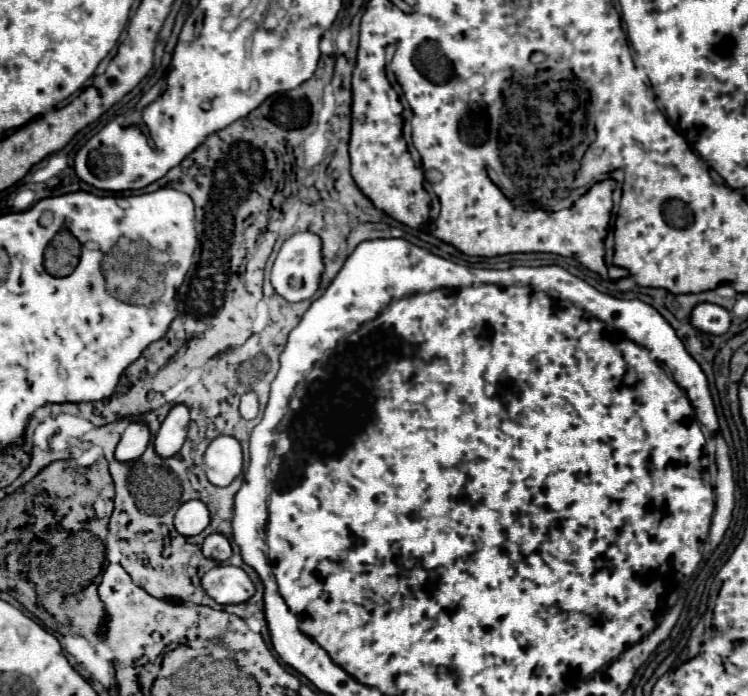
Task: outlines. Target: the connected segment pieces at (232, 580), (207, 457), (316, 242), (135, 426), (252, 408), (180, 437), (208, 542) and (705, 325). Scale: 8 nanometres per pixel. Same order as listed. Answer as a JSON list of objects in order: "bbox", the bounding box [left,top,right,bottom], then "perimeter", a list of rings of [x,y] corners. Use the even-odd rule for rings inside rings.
[{"bbox":[202,565,254,605],"perimeter":[[[218,565],[210,569],[202,577],[202,587],[220,605],[244,603],[254,595],[254,583],[234,565]]]},{"bbox":[204,435,242,487],"perimeter":[[[230,435],[216,437],[204,453],[204,463],[206,477],[212,485],[218,487],[230,485],[234,477],[240,475],[242,471],[242,449],[238,439]]]},{"bbox":[270,233,322,301],"perimeter":[[[296,233],[292,235],[290,239],[284,241],[276,261],[274,261],[274,267],[272,267],[272,273],[270,273],[270,279],[272,279],[272,285],[274,289],[286,299],[286,301],[304,301],[304,299],[310,299],[316,289],[318,289],[318,283],[320,283],[320,273],[322,273],[322,253],[320,253],[320,237],[314,235],[314,233]]]},{"bbox":[116,421,150,461],"perimeter":[[[132,421],[126,431],[122,433],[122,439],[116,447],[116,459],[118,461],[134,461],[138,459],[146,445],[150,441],[150,429],[146,423],[140,423],[140,421]]]},{"bbox":[240,391,260,419],"perimeter":[[[252,391],[244,393],[242,403],[240,403],[240,415],[244,419],[254,419],[258,415],[258,411],[260,411],[260,403],[258,403],[256,393],[252,393]]]},{"bbox":[154,405,188,457],"perimeter":[[[174,405],[164,423],[160,425],[160,431],[156,435],[154,447],[158,451],[158,455],[162,457],[172,457],[180,451],[184,439],[186,439],[186,431],[188,431],[188,407],[186,405]]]},{"bbox":[202,533,232,561],"perimeter":[[[212,533],[204,539],[202,553],[204,557],[214,559],[214,561],[226,561],[232,555],[232,547],[230,547],[230,541],[222,533]]]},{"bbox":[692,303,730,335],"perimeter":[[[700,303],[692,311],[692,325],[704,333],[722,335],[730,325],[730,315],[724,307],[714,303]]]}]

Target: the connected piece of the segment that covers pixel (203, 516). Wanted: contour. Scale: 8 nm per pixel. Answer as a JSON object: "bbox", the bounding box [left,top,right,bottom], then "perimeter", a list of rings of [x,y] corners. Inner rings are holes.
{"bbox":[174,499,210,537],"perimeter":[[[198,499],[196,501],[186,501],[176,511],[176,517],[174,517],[176,531],[184,537],[192,537],[192,535],[202,533],[208,527],[208,523],[210,523],[208,507]]]}

